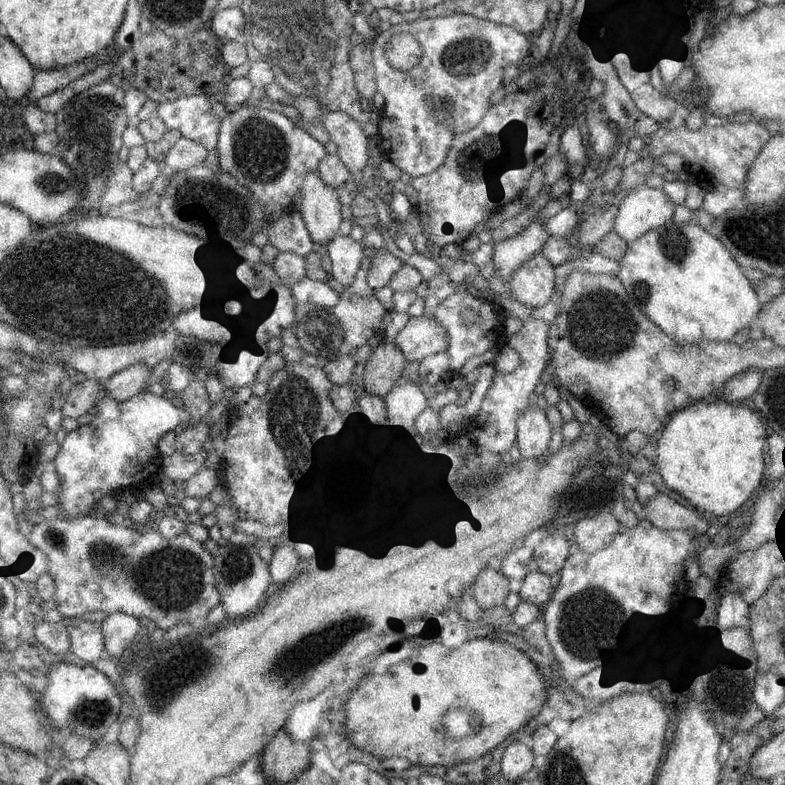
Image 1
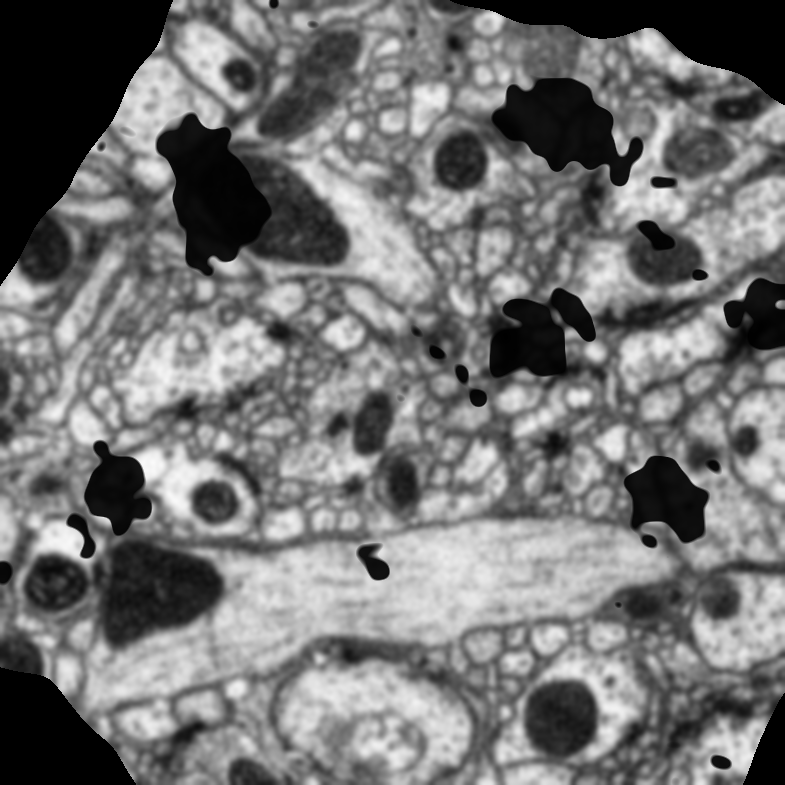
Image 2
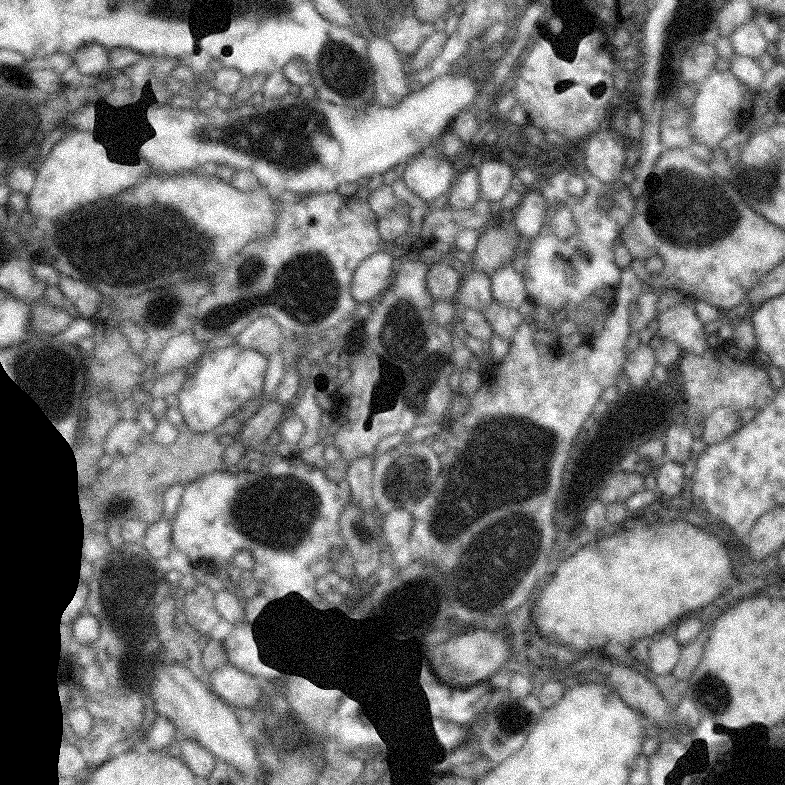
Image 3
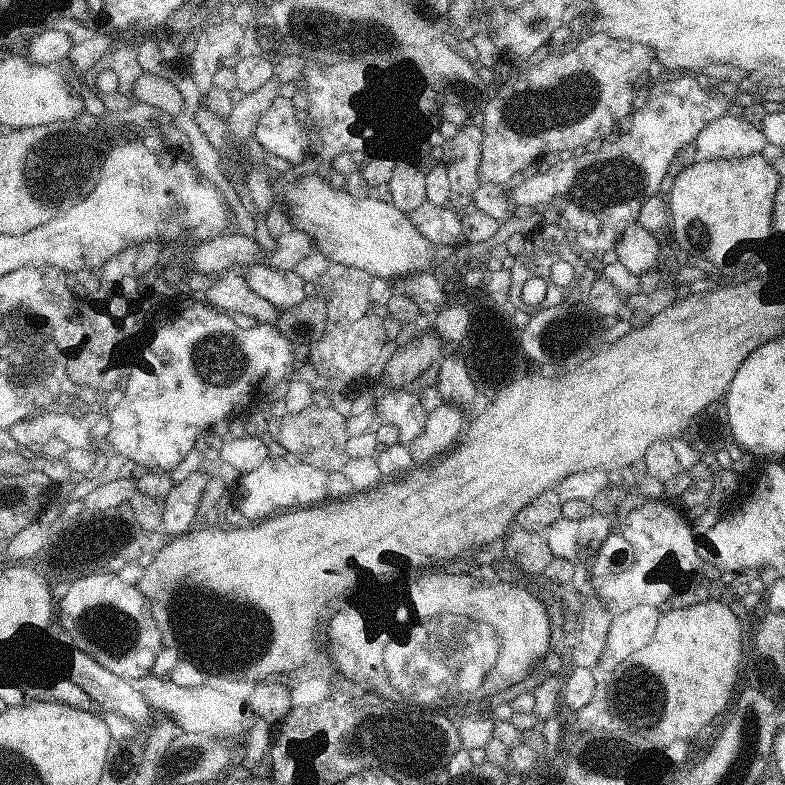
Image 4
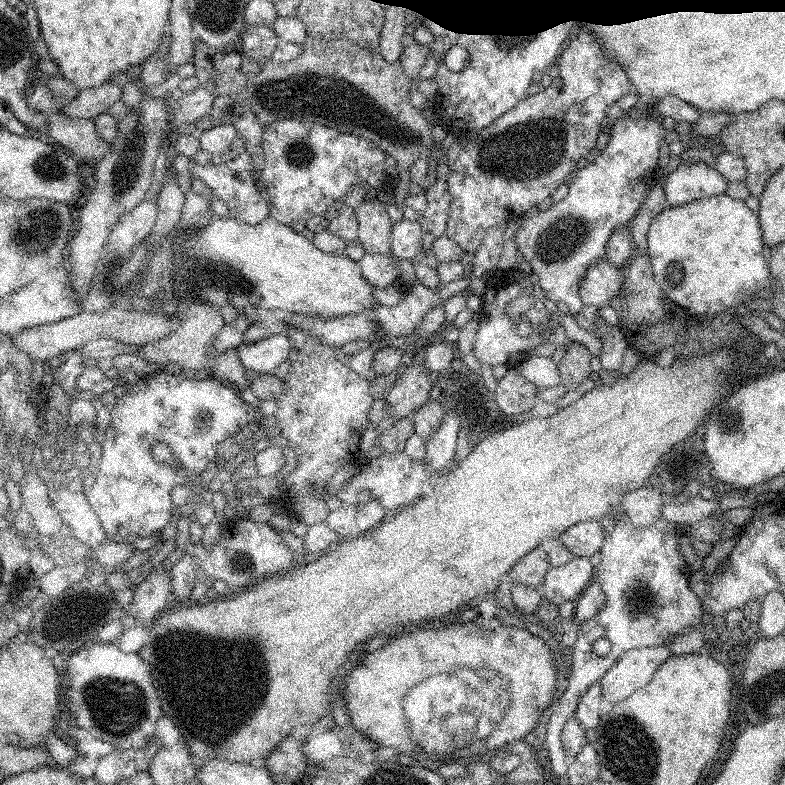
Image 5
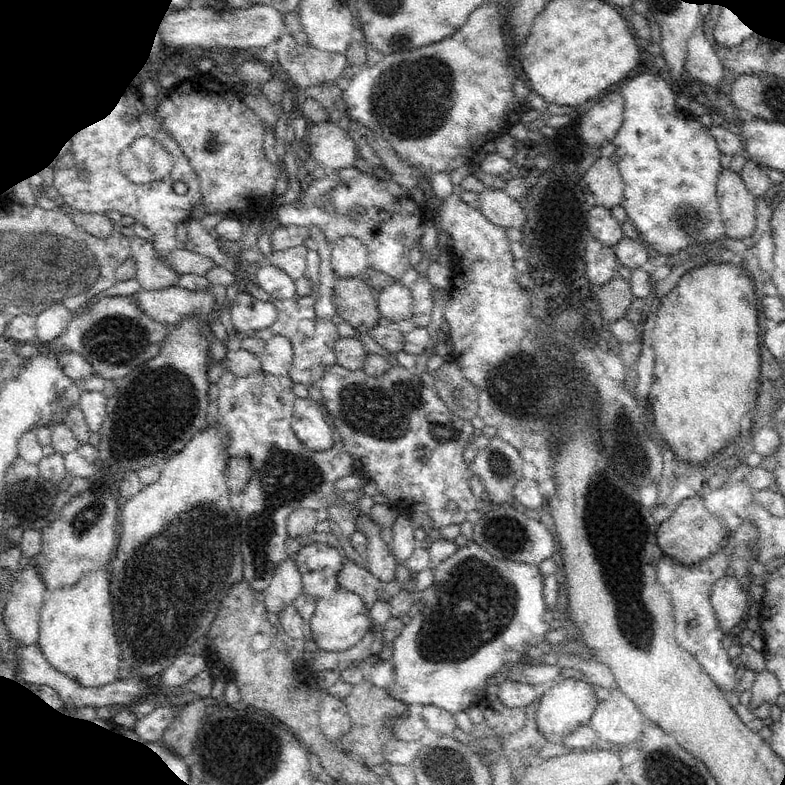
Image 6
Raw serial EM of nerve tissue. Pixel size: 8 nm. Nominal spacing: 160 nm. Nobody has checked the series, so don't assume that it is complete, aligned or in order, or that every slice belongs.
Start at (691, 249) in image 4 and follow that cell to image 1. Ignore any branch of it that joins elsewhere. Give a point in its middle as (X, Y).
(682, 278)

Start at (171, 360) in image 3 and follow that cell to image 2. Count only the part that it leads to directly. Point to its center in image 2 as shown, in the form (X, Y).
(285, 301)

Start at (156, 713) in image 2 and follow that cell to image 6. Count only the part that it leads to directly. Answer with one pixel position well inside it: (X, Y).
(730, 594)

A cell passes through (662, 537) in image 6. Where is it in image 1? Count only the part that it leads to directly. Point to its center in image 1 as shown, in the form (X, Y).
(284, 761)

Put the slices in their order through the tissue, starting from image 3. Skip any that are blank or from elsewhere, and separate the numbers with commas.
3, 6, 1, 2, 5, 4

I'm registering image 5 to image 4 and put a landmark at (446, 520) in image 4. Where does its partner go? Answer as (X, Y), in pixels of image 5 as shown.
(431, 575)

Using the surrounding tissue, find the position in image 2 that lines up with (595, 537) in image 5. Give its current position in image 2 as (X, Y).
(549, 642)

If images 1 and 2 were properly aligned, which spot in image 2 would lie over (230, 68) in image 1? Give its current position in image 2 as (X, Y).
(474, 62)

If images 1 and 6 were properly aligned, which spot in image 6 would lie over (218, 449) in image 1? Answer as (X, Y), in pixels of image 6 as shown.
(381, 497)

